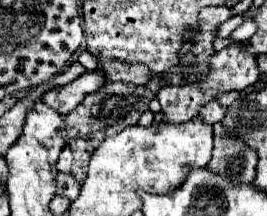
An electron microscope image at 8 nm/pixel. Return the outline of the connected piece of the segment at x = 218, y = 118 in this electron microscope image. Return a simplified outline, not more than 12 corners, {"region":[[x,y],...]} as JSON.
{"region":[[208,102],[200,110],[206,124],[222,122],[226,108]]}

